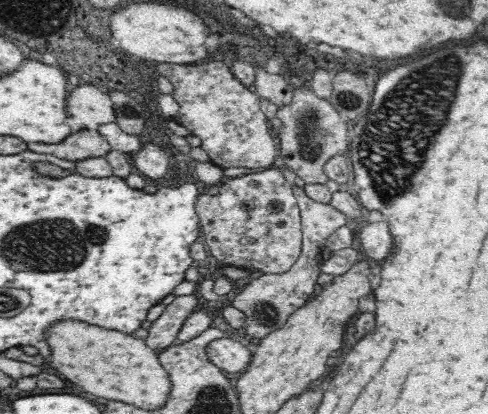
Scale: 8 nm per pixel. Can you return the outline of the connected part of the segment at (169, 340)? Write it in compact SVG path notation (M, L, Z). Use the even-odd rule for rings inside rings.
M193 294L175 295L174 300L164 306L160 315L150 322L147 328L145 344L153 351L160 351L169 348L178 342L178 332L183 321L195 311L197 298Z

